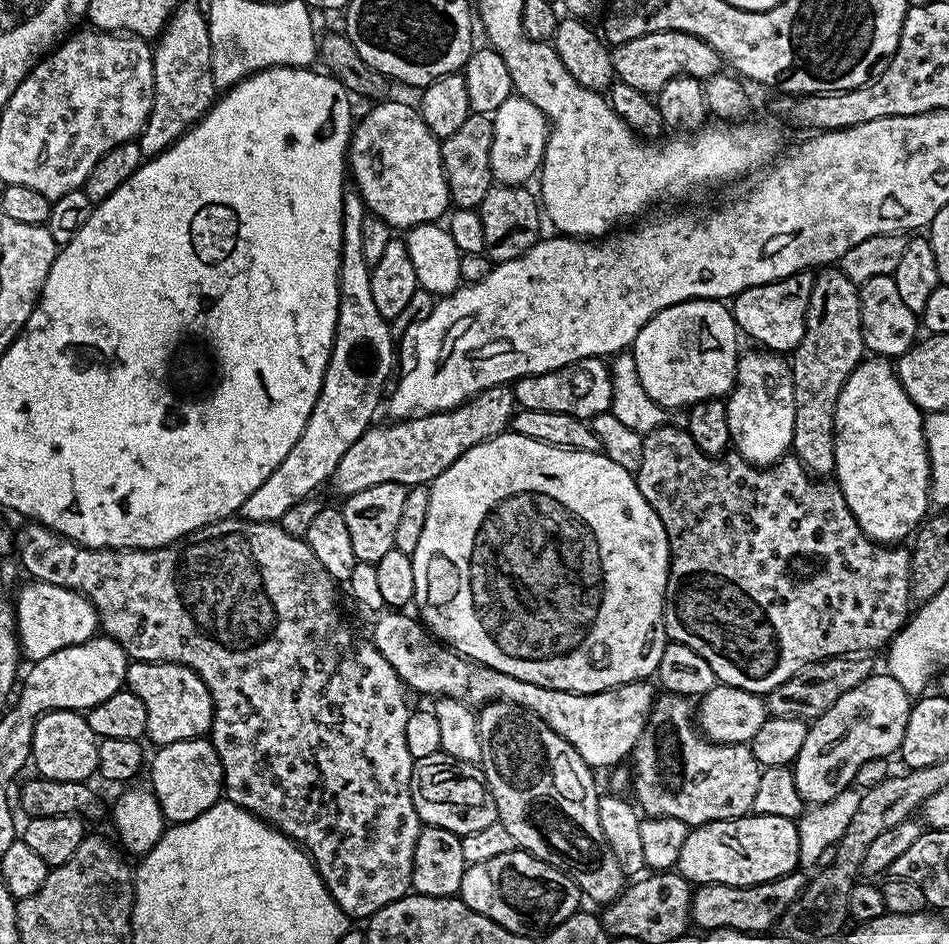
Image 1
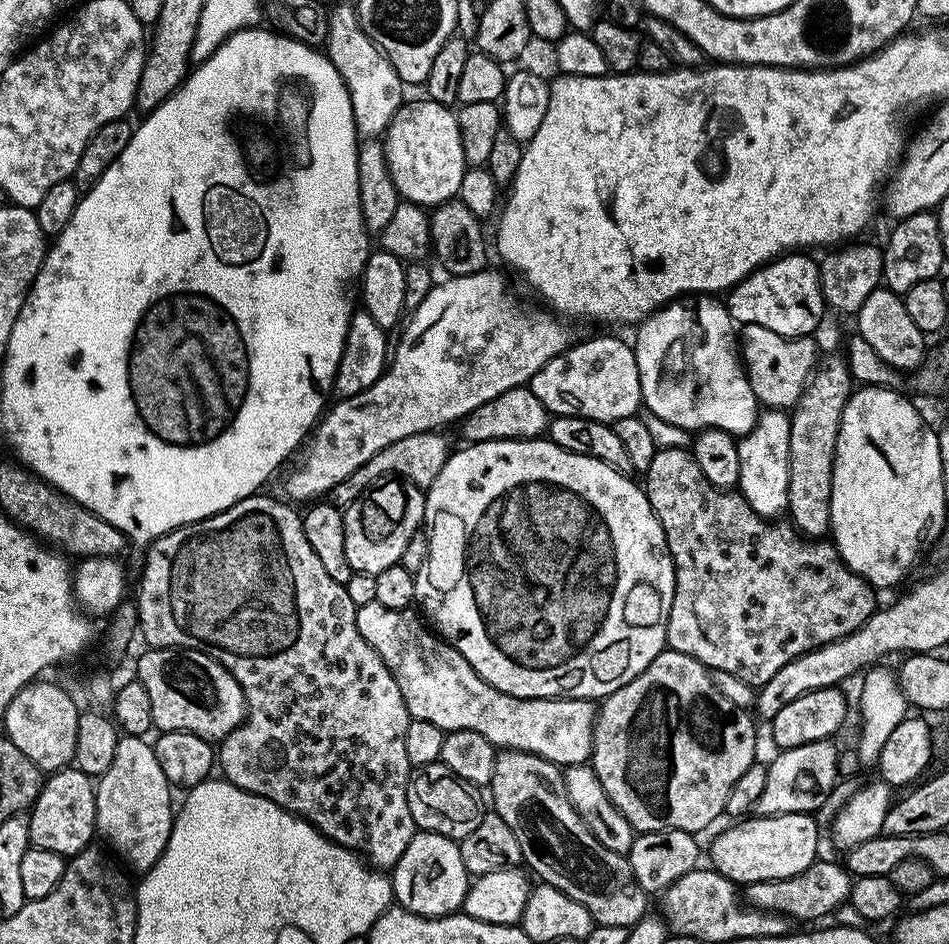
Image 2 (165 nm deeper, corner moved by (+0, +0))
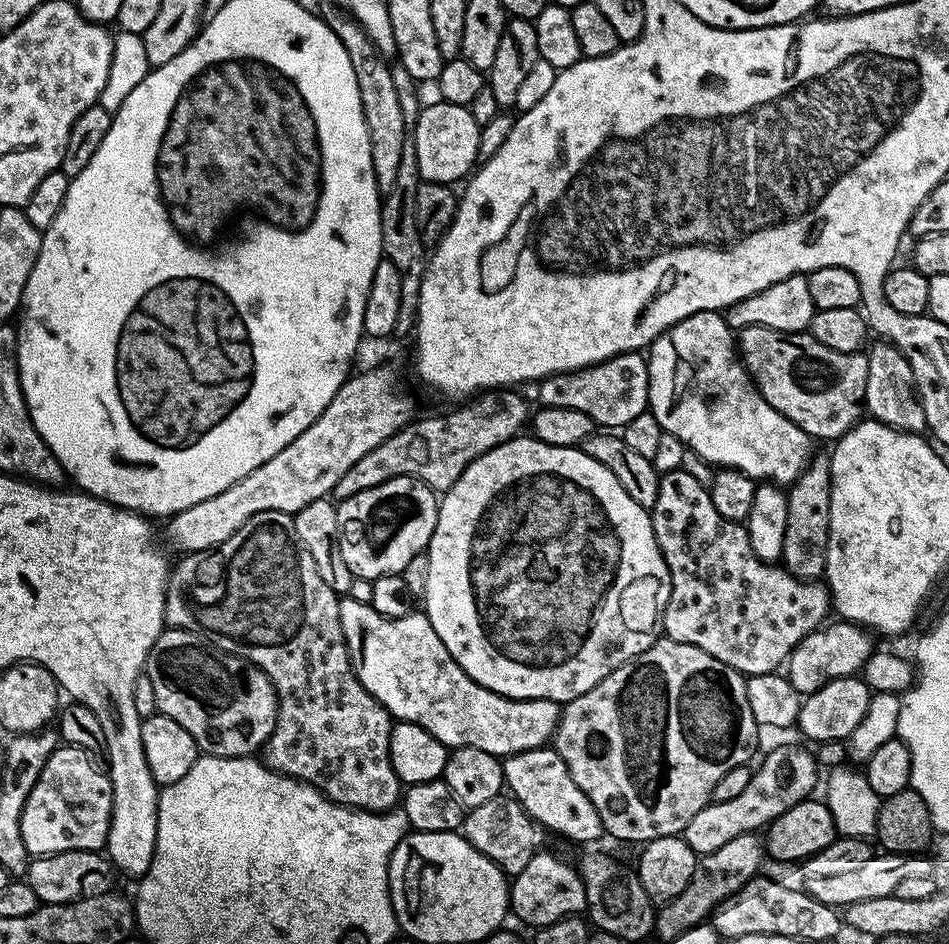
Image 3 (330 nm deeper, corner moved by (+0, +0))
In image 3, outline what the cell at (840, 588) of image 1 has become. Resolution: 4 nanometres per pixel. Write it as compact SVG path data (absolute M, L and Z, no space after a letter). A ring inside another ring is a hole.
M685 470L665 472L660 477L658 498L650 509L658 546L670 570L670 598L664 611L663 635L674 642L686 642L706 650L718 662L726 662L745 677L770 674L787 661L802 638L806 638L829 619L832 594L820 580L799 580L782 566L759 560L752 554L747 527L722 518L714 510L708 488Z

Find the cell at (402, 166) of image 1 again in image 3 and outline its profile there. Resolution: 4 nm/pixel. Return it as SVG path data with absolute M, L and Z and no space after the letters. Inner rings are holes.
M440 103L421 108L410 136L421 181L449 186L455 185L455 180L463 181L477 167L481 127L481 124L474 122L471 107L463 104Z

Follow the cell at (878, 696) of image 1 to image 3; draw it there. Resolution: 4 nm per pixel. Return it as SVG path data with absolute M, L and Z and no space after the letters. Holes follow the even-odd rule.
M776 748L752 773L750 783L742 794L729 798L727 802L713 804L709 802L684 827L684 840L698 854L718 850L718 846L726 846L733 838L747 836L763 829L772 823L786 810L798 806L809 799L816 788L816 770L818 763L815 755L804 748Z

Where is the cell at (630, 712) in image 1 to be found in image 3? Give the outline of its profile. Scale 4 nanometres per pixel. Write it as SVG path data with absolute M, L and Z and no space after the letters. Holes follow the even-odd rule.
M351 598L340 601L342 634L346 638L348 657L356 669L356 677L367 692L397 721L405 720L426 729L438 742L450 750L473 748L486 750L486 754L498 757L513 756L526 750L545 747L556 735L556 723L560 721L561 705L554 700L511 700L509 696L482 687L474 682L458 666L458 662L446 650L442 638L430 626L423 611L413 610L402 618L387 620L371 604L363 604Z

